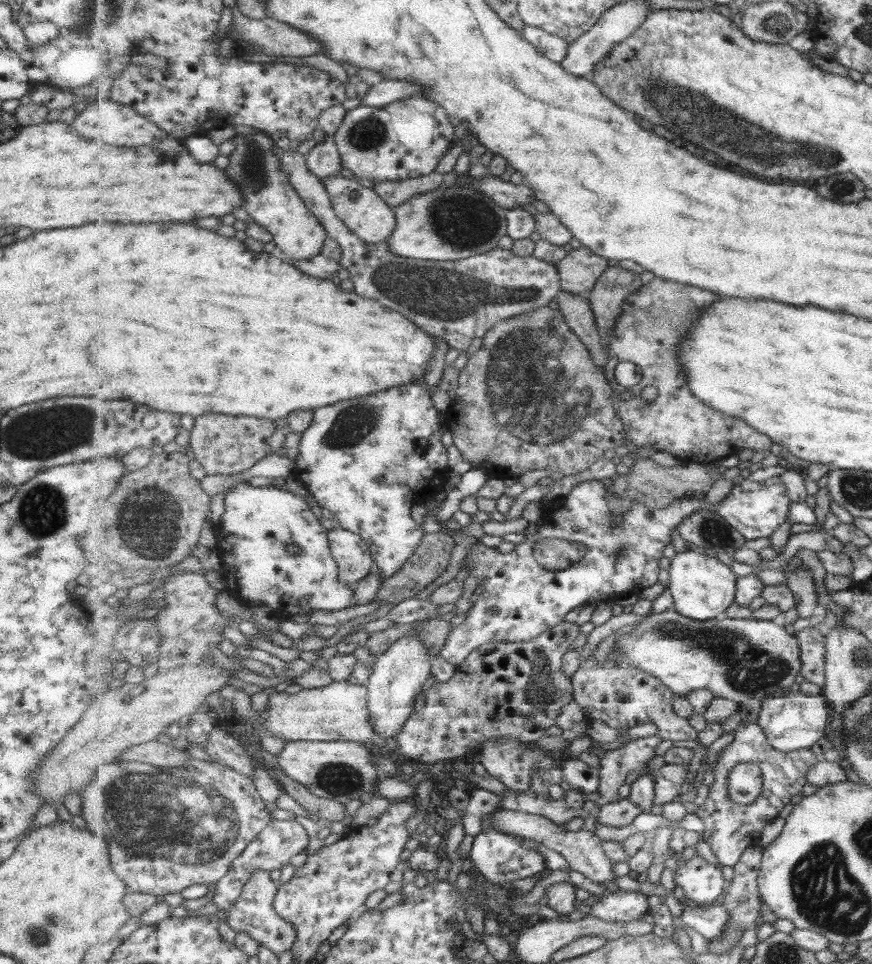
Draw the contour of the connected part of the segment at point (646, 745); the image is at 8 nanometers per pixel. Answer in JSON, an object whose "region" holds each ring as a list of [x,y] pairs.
{"region":[[[658,734],[638,738],[603,754],[600,760],[600,798],[595,806],[599,808],[604,804],[619,799],[621,785],[625,784],[625,776],[631,770],[639,771],[647,767],[649,759],[655,755],[655,748],[661,744]]]}

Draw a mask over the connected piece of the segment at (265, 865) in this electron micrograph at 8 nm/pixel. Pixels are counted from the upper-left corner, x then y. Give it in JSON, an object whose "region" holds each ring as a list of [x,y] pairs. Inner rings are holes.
{"region":[[[276,820],[272,821],[261,831],[261,834],[249,844],[248,848],[240,857],[233,861],[228,873],[216,884],[213,901],[220,910],[227,911],[241,896],[244,886],[250,881],[250,876],[257,871],[264,870],[268,873],[271,870],[279,870],[291,862],[291,858],[299,852],[303,852],[309,846],[309,836],[305,828],[297,820]]]}

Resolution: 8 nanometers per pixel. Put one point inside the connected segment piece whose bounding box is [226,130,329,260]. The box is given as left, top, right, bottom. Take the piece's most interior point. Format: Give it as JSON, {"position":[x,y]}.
{"position":[270,199]}

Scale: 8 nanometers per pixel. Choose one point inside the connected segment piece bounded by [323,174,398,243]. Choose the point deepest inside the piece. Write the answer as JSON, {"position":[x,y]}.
{"position":[363,210]}

